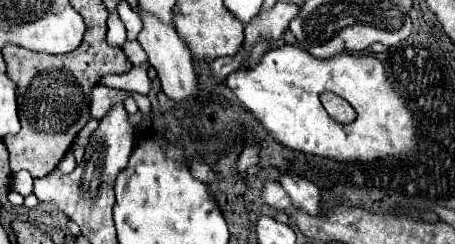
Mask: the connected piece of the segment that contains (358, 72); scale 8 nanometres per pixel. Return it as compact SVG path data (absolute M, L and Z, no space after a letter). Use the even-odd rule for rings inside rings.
M291 45L273 47L261 57L255 69L231 73L225 79L225 85L235 93L243 109L249 111L257 121L261 121L265 131L277 143L295 151L303 151L303 153L319 155L319 157L331 157L337 161L375 163L375 161L405 159L417 143L413 113L409 111L409 107L405 107L405 99L389 83L387 75L383 73L381 61L371 55L353 57L349 53L339 53L337 57L331 57L331 59L317 59L309 55L307 51L301 51ZM323 91L333 91L353 105L353 109L357 111L357 119L353 121L353 125L341 125L329 117L329 113L323 109L319 101L319 95Z

